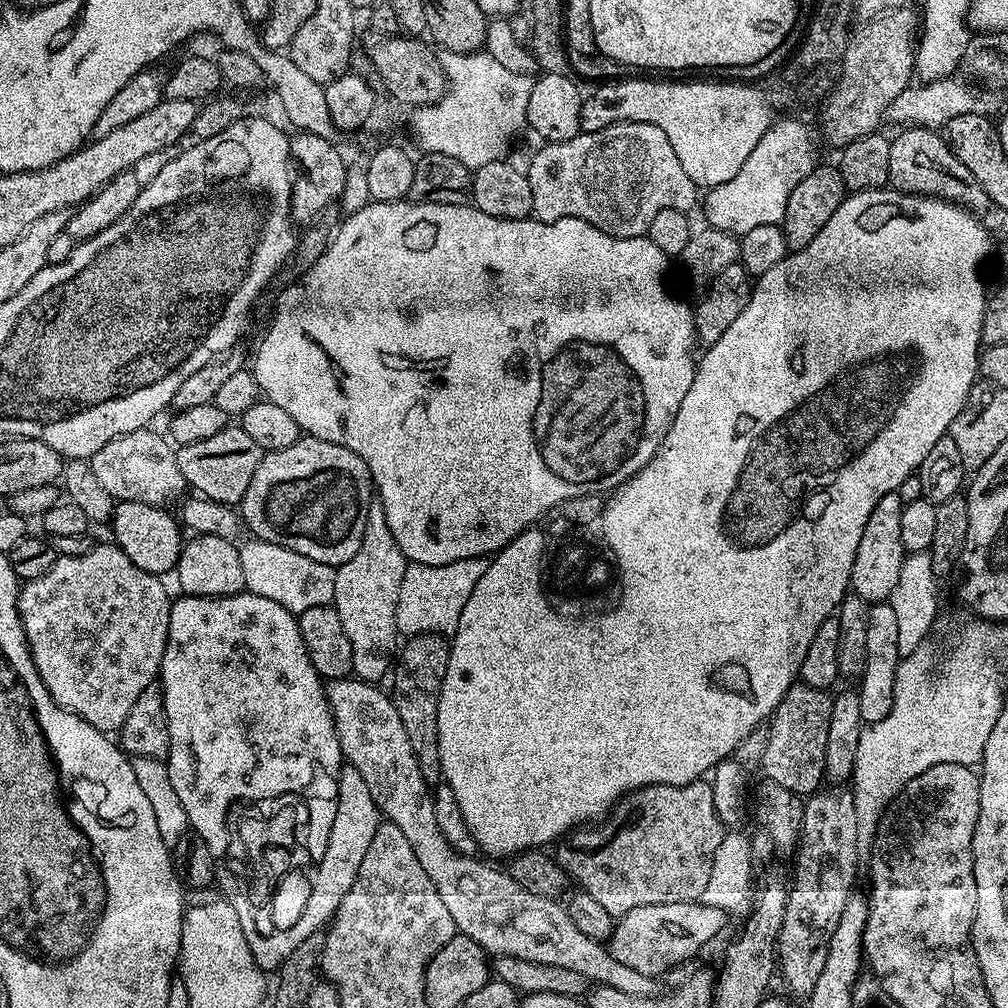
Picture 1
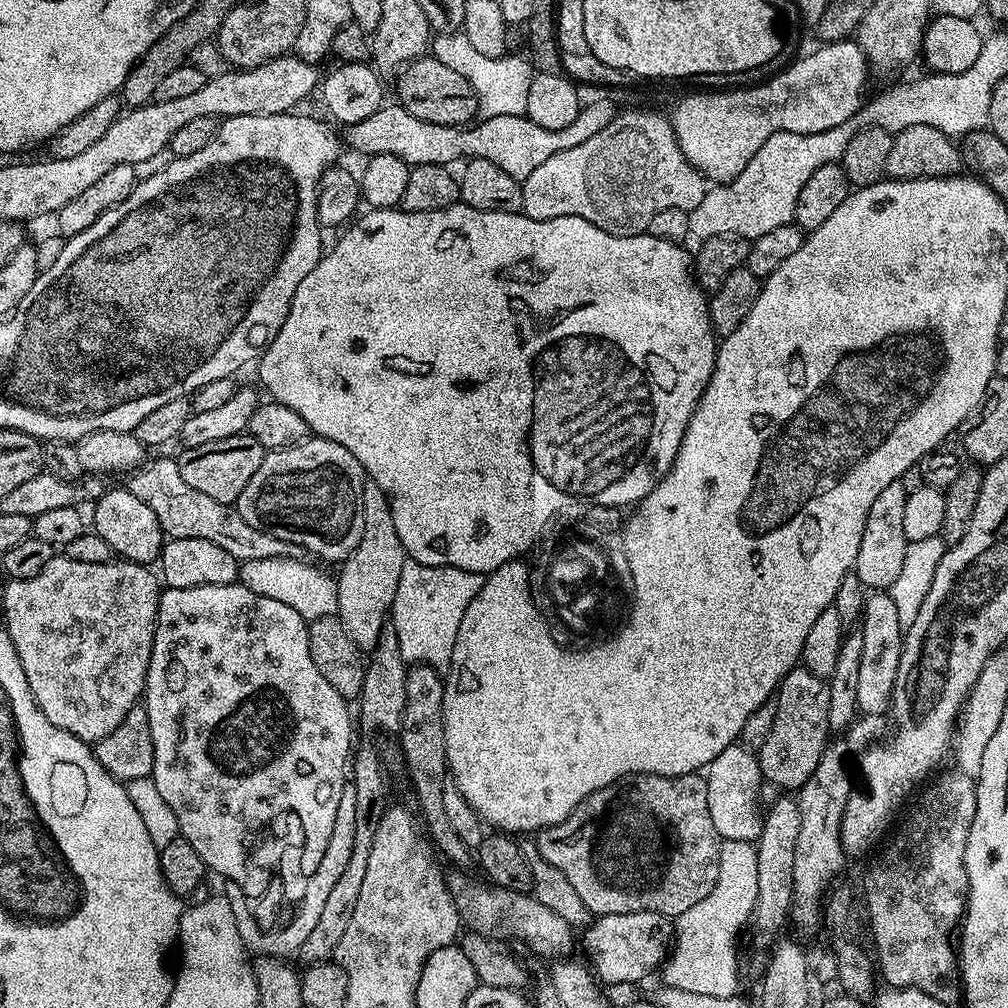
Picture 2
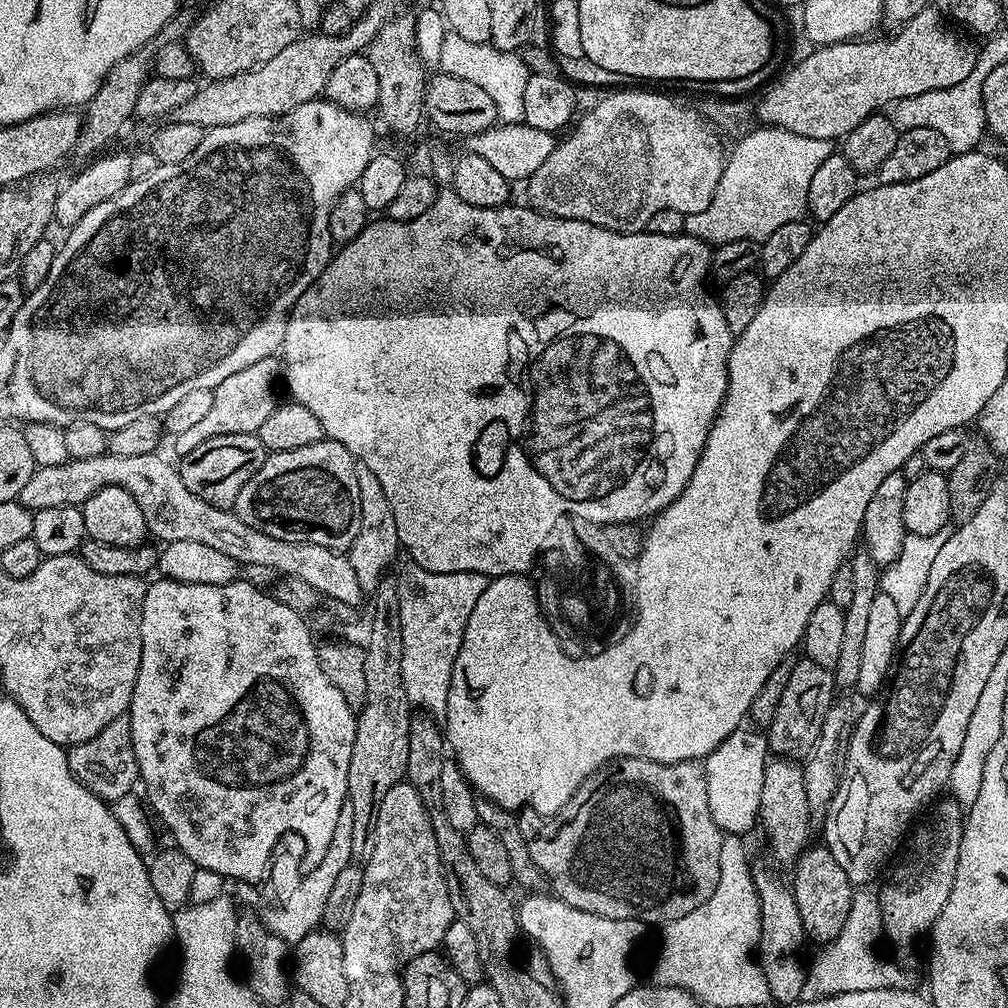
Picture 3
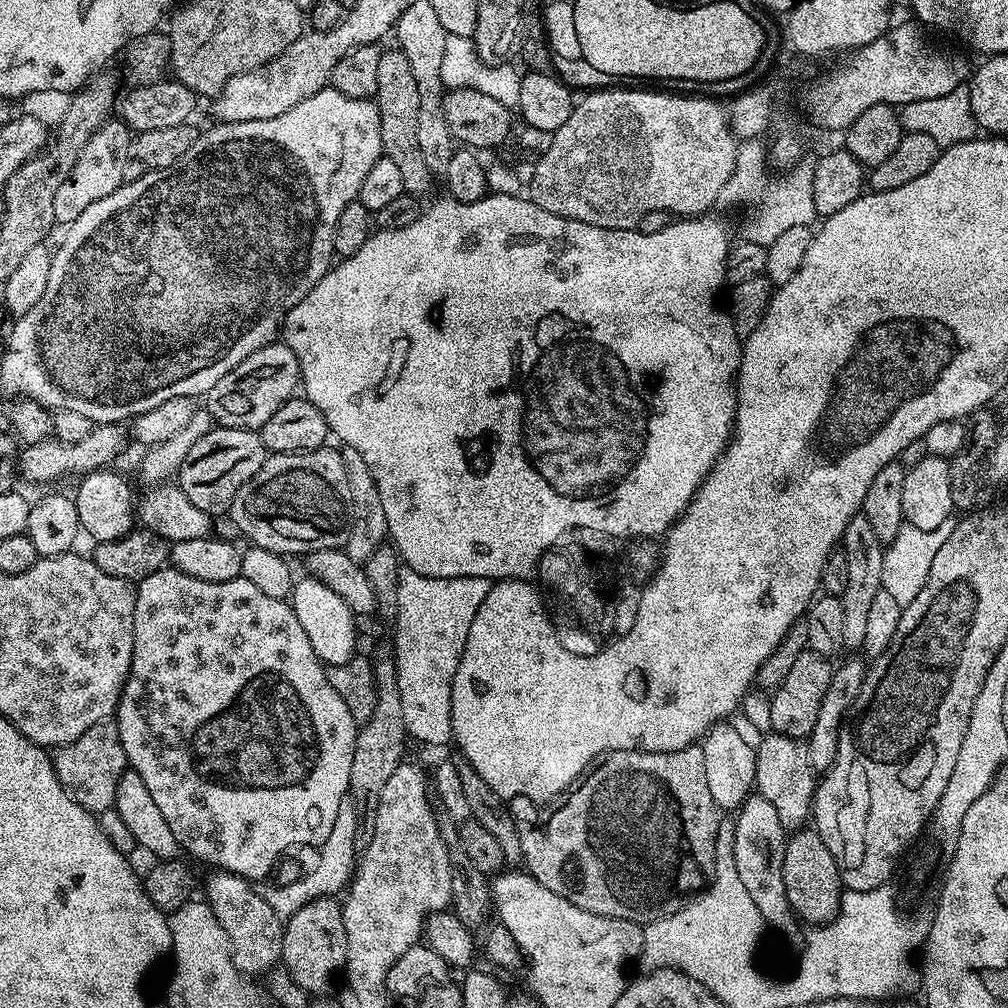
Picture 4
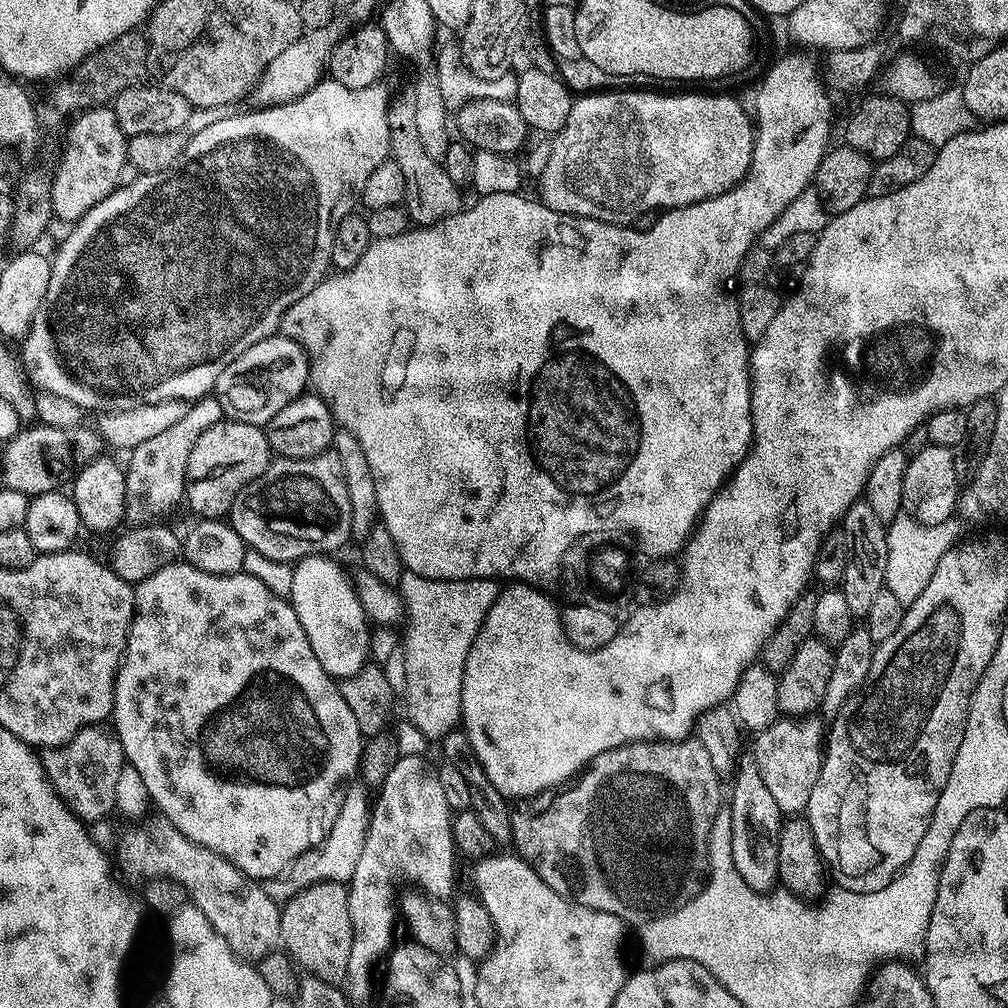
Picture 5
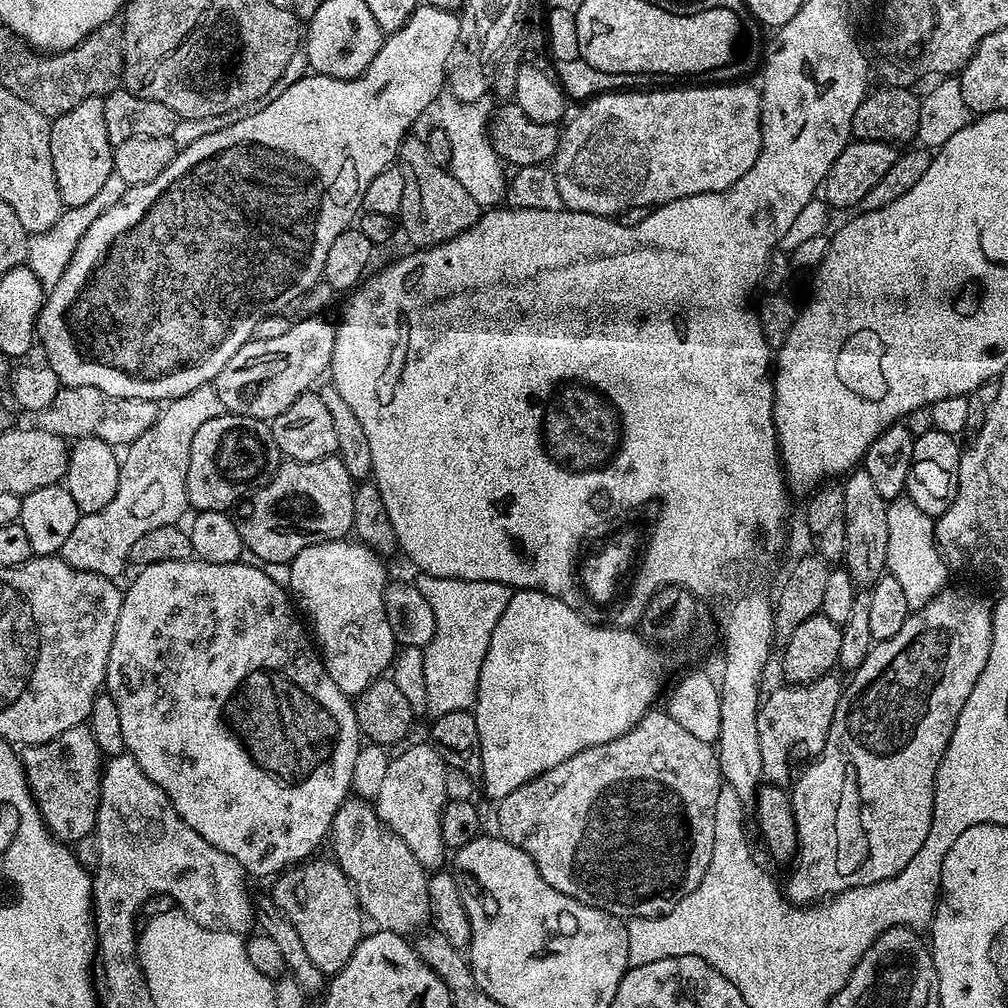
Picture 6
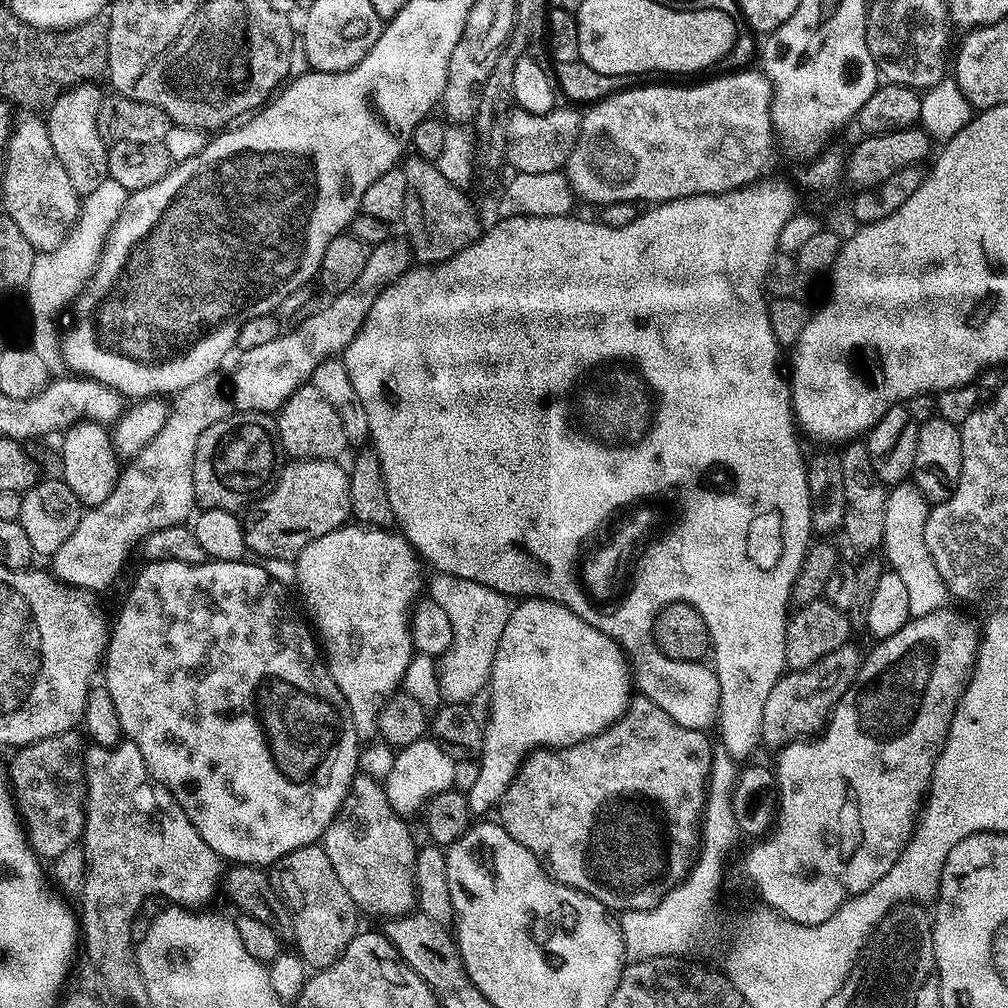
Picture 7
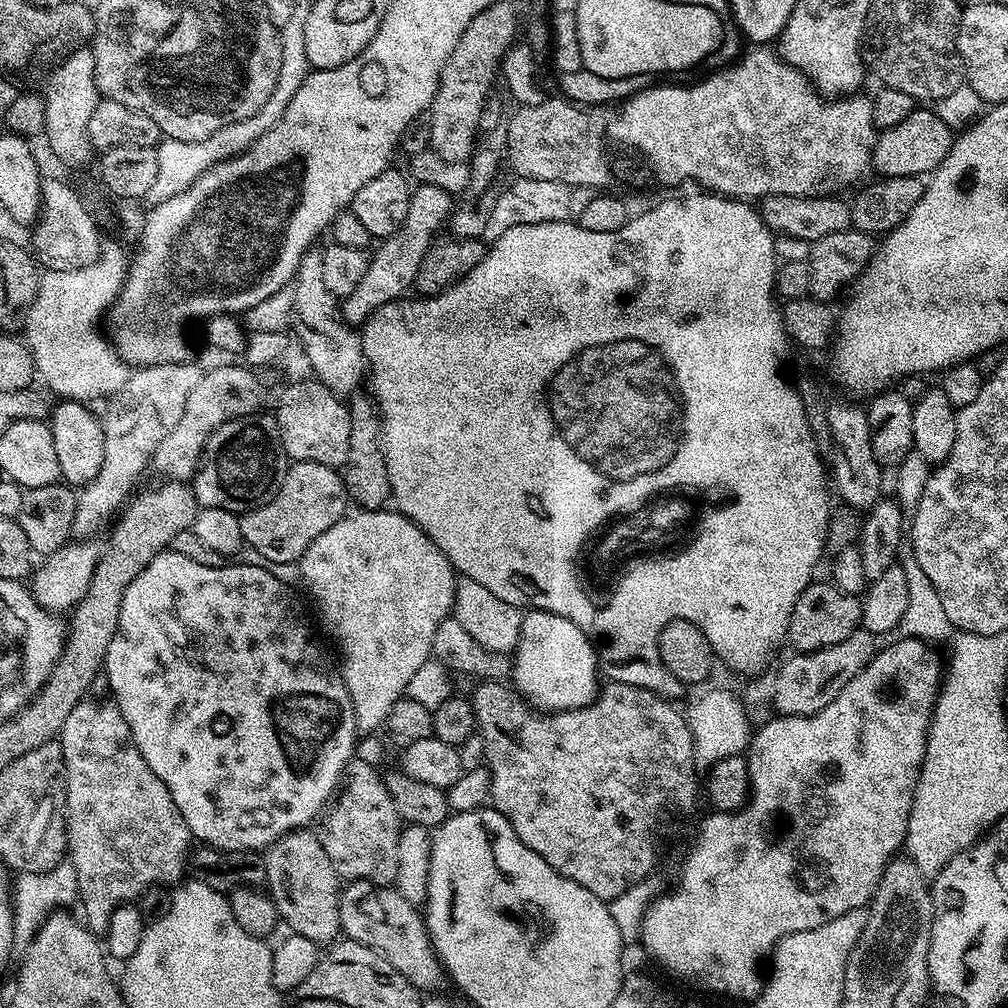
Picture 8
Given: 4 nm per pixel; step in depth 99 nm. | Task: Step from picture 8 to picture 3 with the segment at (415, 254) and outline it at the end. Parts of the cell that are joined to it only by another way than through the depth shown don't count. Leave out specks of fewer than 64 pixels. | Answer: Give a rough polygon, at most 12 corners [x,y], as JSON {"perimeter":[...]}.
{"perimeter":[[276,356],[230,374],[210,410],[174,438],[182,458],[222,434],[256,434],[274,414]]}

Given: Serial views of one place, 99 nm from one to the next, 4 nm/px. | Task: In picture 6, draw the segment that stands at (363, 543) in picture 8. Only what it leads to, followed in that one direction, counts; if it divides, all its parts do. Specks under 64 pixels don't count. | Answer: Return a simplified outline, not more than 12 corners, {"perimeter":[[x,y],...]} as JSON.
{"perimeter":[[345,538],[291,557],[287,587],[334,686],[361,696],[398,651],[390,583]]}

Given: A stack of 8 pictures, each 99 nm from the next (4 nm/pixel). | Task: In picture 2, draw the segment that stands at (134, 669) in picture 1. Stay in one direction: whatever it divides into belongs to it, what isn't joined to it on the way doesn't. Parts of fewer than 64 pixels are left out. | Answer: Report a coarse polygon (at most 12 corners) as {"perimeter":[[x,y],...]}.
{"perimeter":[[53,555],[8,588],[30,694],[79,740],[141,703],[149,565]]}

